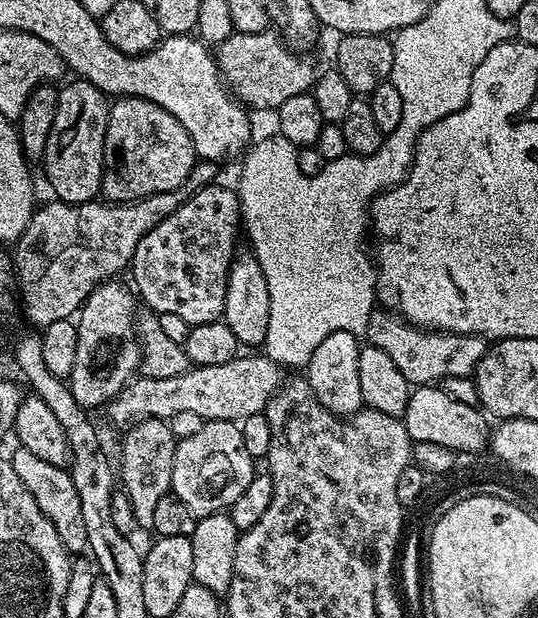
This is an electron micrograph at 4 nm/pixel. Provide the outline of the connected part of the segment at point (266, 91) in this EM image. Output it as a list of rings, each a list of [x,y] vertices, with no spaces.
[[[267,30],[252,34],[230,34],[224,42],[214,47],[213,53],[228,90],[252,111],[278,111],[285,100],[308,93],[317,77],[317,70],[303,59],[306,57],[292,50],[278,33]]]

